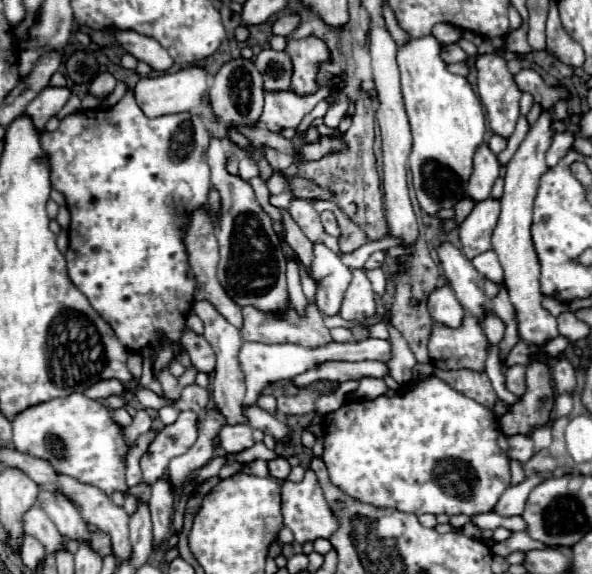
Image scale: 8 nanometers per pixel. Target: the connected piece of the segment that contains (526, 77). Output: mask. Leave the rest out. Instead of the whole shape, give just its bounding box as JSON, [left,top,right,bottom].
[493,69,567,349]

